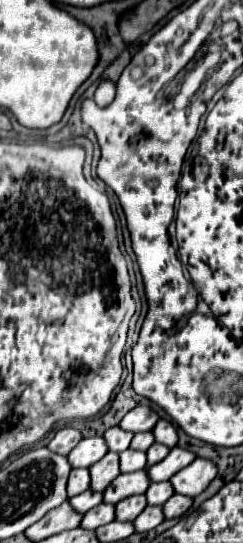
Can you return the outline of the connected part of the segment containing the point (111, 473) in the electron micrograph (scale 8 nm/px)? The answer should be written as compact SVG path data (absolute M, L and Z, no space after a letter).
M109 451L93 467L89 467L89 475L91 475L91 489L101 493L119 475L119 455Z

